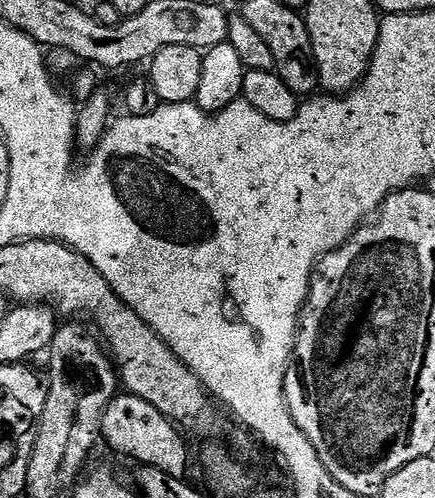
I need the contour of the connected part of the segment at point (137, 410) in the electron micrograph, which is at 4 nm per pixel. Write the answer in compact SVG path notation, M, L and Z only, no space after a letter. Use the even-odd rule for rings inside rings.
M120 392L109 403L103 413L101 437L111 449L116 449L123 457L132 457L140 466L157 467L157 471L165 471L165 475L186 478L187 468L191 465L191 449L186 445L184 434L153 403L145 403L145 399L137 399L132 393Z

